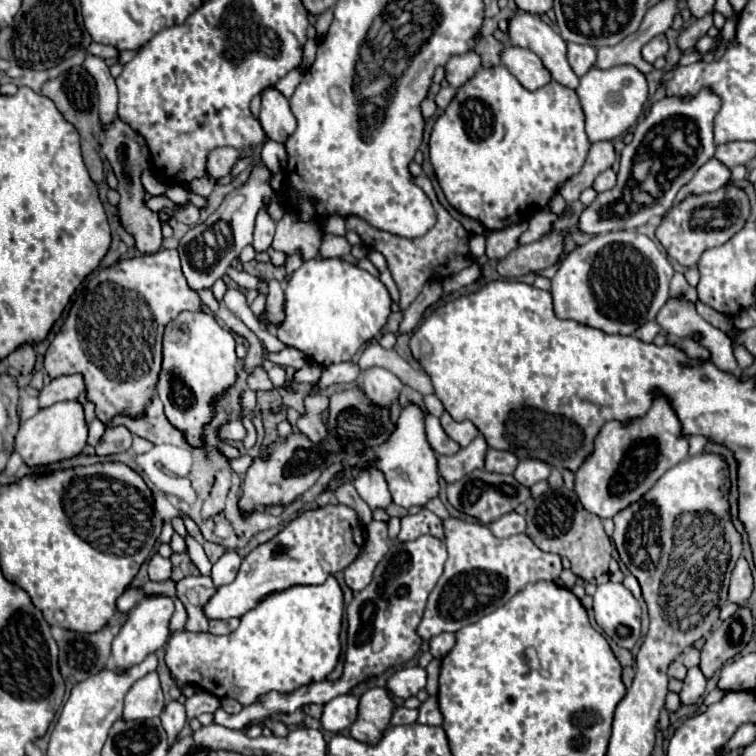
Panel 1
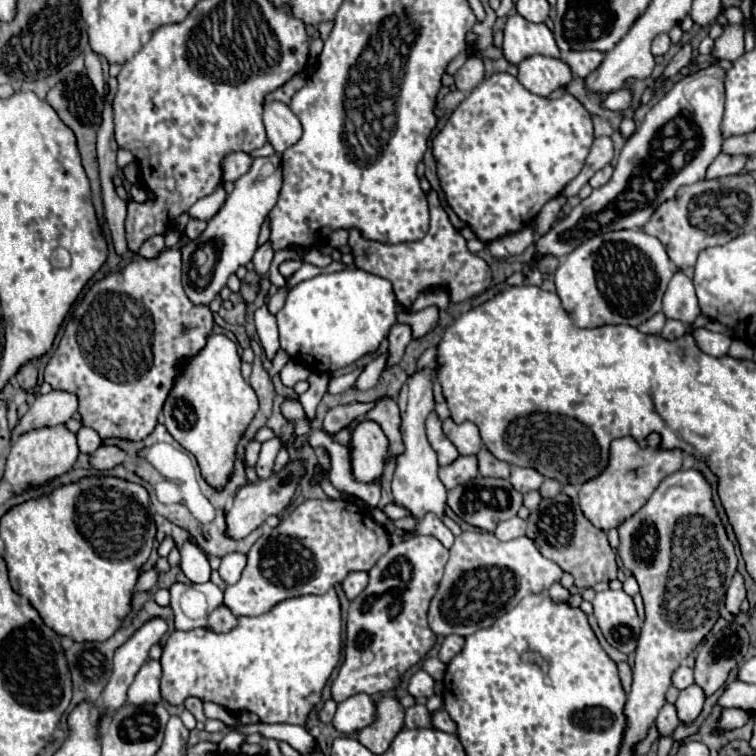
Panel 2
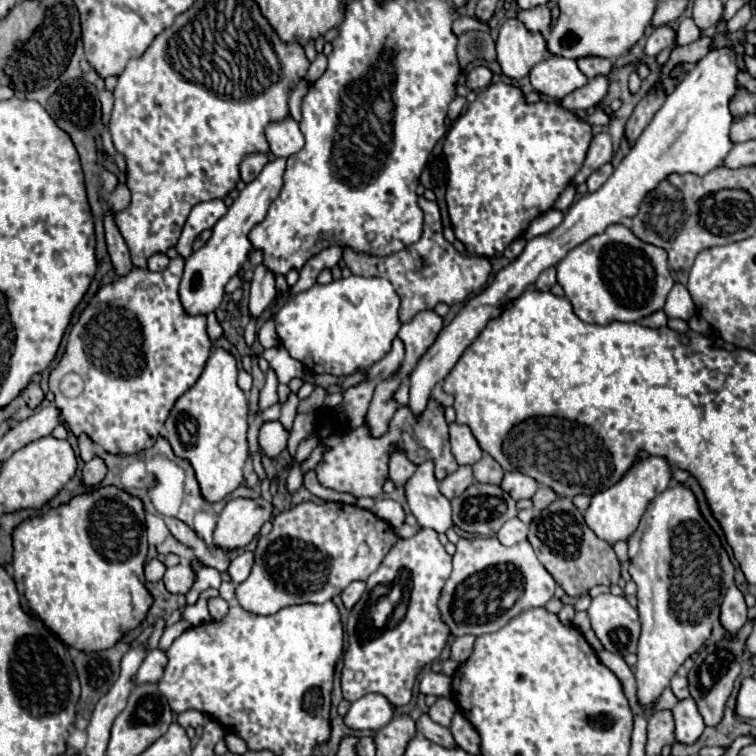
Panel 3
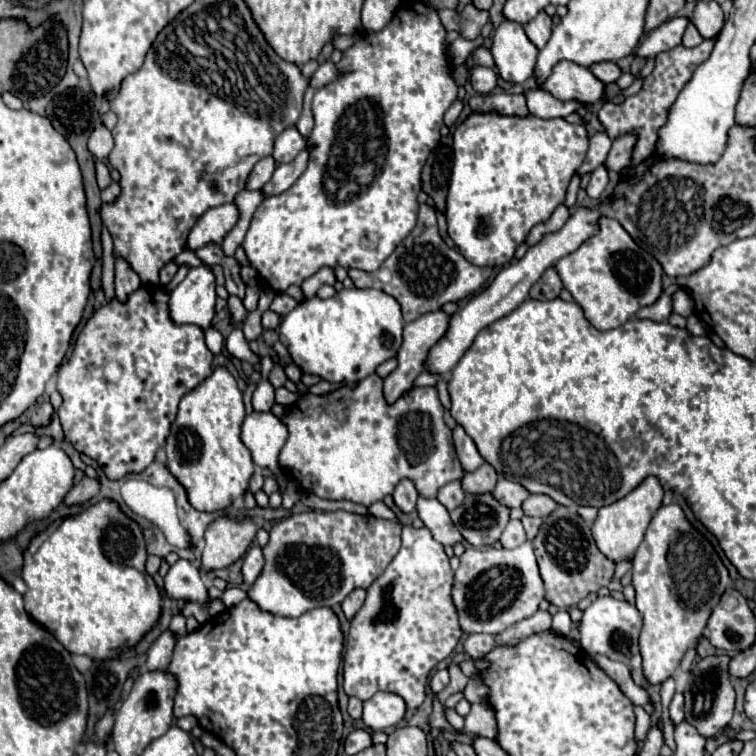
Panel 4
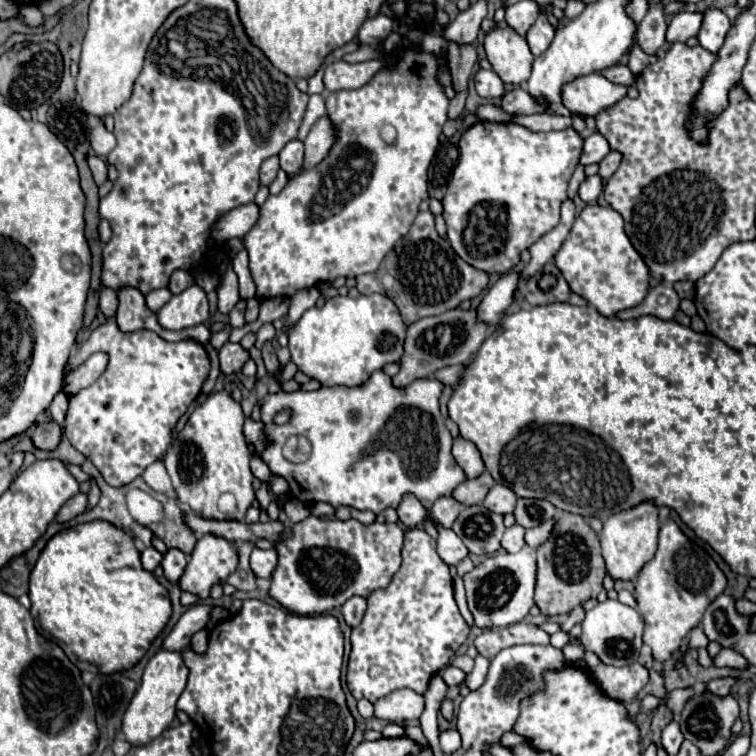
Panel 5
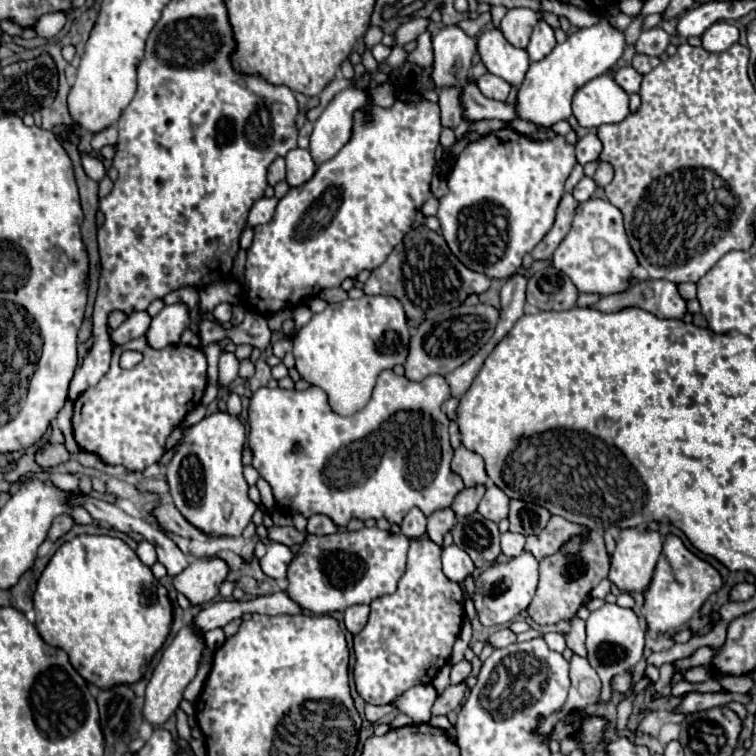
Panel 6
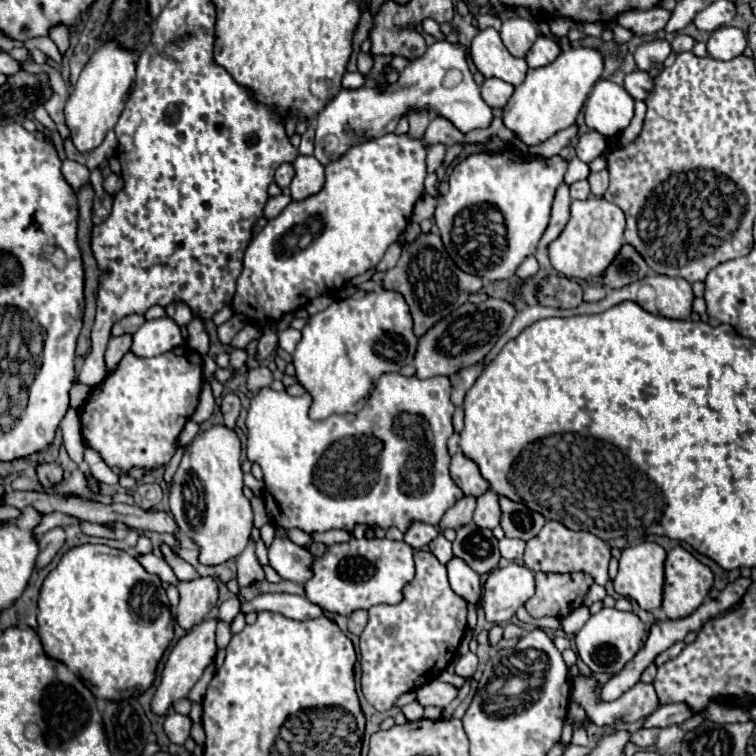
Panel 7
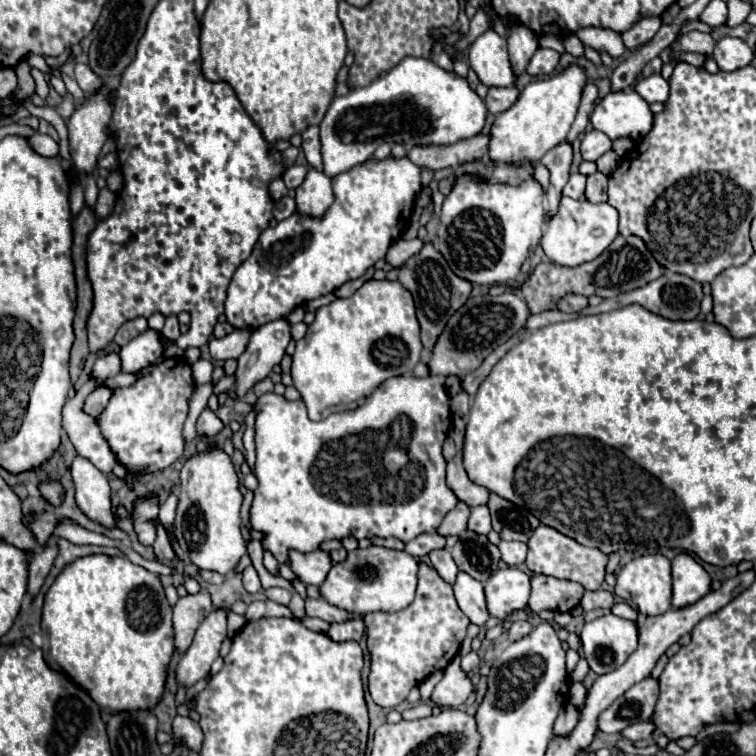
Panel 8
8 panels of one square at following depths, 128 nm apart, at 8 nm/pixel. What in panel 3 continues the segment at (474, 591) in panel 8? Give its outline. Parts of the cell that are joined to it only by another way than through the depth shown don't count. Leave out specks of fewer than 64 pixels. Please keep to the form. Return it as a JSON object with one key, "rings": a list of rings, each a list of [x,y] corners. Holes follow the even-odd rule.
{"rings":[[[432,460],[418,464],[416,472],[404,484],[404,496],[410,512],[416,516],[422,528],[432,528],[442,534],[452,526],[450,500],[438,490]]]}

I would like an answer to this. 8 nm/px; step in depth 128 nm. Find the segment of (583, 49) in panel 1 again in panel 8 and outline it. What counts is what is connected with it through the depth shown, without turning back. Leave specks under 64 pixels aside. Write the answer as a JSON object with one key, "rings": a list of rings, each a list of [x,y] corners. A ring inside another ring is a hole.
{"rings":[[[652,74],[634,84],[634,90],[646,102],[664,102],[668,98],[668,82],[660,74]]]}

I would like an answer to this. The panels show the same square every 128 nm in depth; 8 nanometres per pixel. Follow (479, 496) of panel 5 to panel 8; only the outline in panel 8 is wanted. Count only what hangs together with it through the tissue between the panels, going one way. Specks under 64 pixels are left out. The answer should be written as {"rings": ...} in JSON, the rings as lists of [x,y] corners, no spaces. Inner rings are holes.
{"rings":[[[458,502],[458,506],[454,510],[450,510],[446,514],[446,518],[442,520],[442,524],[438,526],[438,532],[442,536],[450,536],[450,534],[460,536],[462,532],[466,532],[468,518],[470,518],[470,506],[464,502]]]}

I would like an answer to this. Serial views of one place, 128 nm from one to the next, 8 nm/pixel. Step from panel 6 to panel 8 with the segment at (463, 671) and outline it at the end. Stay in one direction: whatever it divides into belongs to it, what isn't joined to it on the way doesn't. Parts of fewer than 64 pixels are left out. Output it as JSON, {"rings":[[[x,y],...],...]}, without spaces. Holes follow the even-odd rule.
{"rings":[[[468,652],[462,656],[462,670],[464,672],[476,672],[480,668],[480,656],[476,652]]]}

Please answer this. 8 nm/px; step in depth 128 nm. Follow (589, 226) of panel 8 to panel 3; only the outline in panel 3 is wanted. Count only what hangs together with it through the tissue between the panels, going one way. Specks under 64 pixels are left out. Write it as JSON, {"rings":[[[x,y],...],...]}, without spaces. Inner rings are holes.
{"rings":[[[612,224],[612,228],[606,228],[606,232],[602,232],[600,236],[592,236],[584,244],[580,244],[572,252],[568,252],[568,256],[558,264],[558,284],[564,288],[566,298],[574,306],[574,314],[582,322],[608,324],[612,320],[640,322],[642,318],[650,316],[652,312],[662,310],[666,296],[674,286],[674,280],[672,280],[672,274],[668,268],[668,256],[666,256],[664,248],[642,242],[624,224]]]}

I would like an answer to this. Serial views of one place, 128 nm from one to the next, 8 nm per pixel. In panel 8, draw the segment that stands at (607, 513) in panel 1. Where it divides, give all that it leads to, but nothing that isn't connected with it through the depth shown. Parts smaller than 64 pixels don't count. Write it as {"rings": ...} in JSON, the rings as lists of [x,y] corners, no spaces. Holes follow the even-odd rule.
{"rings":[[[643,554],[622,566],[616,578],[616,596],[634,602],[642,614],[664,614],[672,606],[670,560],[662,554]]]}

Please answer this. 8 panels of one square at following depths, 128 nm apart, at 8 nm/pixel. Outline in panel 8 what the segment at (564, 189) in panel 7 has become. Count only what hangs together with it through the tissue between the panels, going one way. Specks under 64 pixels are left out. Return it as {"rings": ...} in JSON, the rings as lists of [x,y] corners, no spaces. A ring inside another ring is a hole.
{"rings":[[[562,142],[550,152],[546,152],[540,162],[550,170],[550,188],[546,190],[546,216],[554,216],[560,206],[562,190],[568,182],[568,172],[570,172],[570,162],[572,162],[572,146]]]}

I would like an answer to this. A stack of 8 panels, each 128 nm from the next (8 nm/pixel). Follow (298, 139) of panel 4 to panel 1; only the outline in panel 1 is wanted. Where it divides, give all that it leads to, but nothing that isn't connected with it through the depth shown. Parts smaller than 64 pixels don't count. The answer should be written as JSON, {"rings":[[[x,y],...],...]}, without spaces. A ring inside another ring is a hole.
{"rings":[[[266,86],[262,90],[260,124],[266,136],[280,144],[284,144],[284,140],[288,140],[288,136],[296,130],[296,118],[290,110],[290,104],[274,86]]]}

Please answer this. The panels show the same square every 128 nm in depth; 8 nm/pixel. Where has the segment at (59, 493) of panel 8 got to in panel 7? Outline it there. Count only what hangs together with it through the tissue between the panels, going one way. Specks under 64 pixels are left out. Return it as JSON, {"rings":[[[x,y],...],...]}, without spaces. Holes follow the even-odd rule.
{"rings":[[[56,462],[38,464],[36,472],[38,472],[38,480],[42,482],[44,488],[52,488],[56,482],[62,480],[62,468],[60,468],[60,464],[56,464]]]}

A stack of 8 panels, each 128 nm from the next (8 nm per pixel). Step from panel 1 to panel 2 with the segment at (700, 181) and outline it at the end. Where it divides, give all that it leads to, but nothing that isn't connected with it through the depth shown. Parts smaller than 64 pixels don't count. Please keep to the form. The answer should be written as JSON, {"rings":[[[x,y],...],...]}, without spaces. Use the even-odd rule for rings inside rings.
{"rings":[[[720,154],[706,170],[706,180],[716,180],[722,176],[734,176],[740,174],[744,170],[746,164],[746,156],[724,156]]]}

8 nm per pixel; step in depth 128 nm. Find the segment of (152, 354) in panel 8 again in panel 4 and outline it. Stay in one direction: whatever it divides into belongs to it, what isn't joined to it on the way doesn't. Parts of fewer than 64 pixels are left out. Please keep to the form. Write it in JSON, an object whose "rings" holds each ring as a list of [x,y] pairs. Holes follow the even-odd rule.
{"rings":[[[202,262],[200,266],[190,268],[186,278],[172,290],[170,314],[176,324],[196,324],[202,330],[206,330],[214,318],[214,306],[216,306],[216,276],[212,272],[212,266]]]}

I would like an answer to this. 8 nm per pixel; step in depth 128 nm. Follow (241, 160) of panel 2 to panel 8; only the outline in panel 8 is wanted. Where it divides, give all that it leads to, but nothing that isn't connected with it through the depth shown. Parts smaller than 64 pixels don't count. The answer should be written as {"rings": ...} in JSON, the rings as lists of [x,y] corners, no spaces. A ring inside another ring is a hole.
{"rings":[[[292,164],[290,168],[286,168],[286,172],[282,174],[282,180],[284,180],[286,188],[290,188],[290,190],[298,188],[302,184],[302,180],[304,180],[306,170],[308,170],[306,166],[298,166],[298,164]]]}

